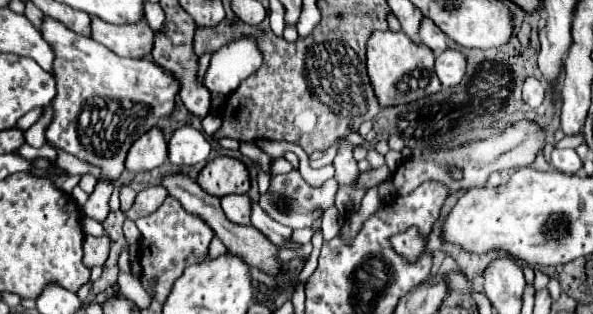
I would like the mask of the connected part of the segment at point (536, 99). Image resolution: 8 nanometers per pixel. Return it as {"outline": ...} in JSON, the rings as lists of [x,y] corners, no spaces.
{"outline":[[[525,77],[523,81],[523,101],[537,109],[543,103],[543,95],[545,95],[545,83],[537,77]]]}

